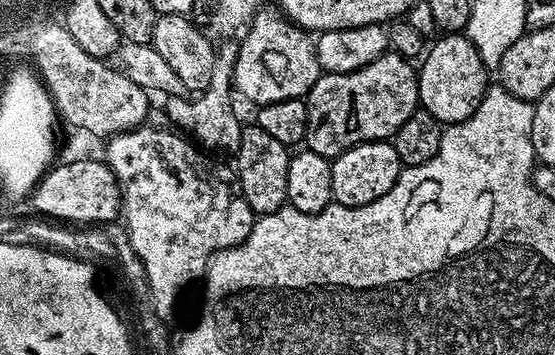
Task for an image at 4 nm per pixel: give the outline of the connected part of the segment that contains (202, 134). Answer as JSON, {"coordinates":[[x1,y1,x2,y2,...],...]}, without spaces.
{"coordinates":[[229,41,216,46,213,70,211,71,211,83,204,93,186,97,169,97,165,101,166,115,178,125,174,126,182,134,188,135,194,142,200,143,206,150,222,149,223,152,229,153,229,155,235,155,239,151,243,128,235,119,232,111,234,94,231,92,231,88,234,86,233,68,237,62,237,50,238,46,236,44,232,45]]}

